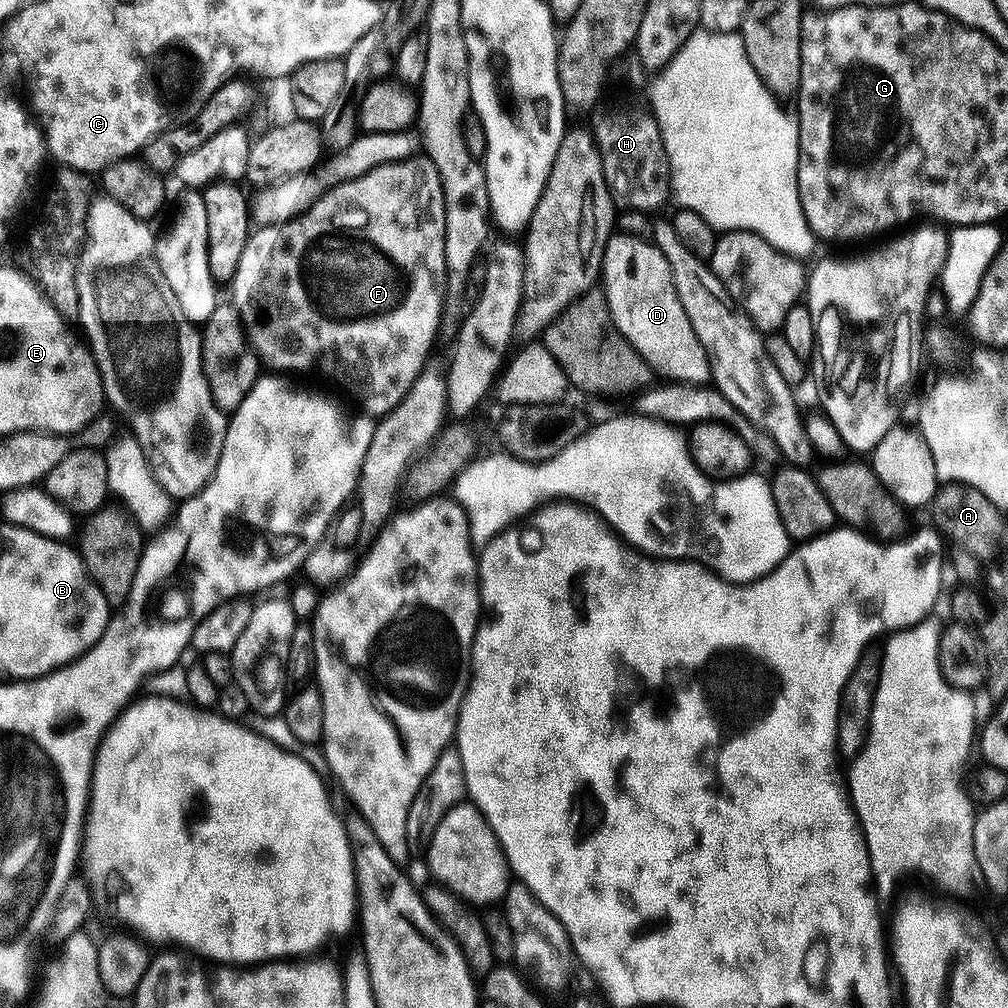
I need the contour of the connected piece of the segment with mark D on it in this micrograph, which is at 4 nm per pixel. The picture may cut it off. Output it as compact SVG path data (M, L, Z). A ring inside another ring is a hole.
M613 234L608 237L602 250L602 291L610 306L614 326L634 346L636 353L652 367L657 377L677 384L707 385L711 366L708 365L706 350L702 348L694 327L682 308L678 292L671 278L670 264L652 240L639 240L633 236Z

